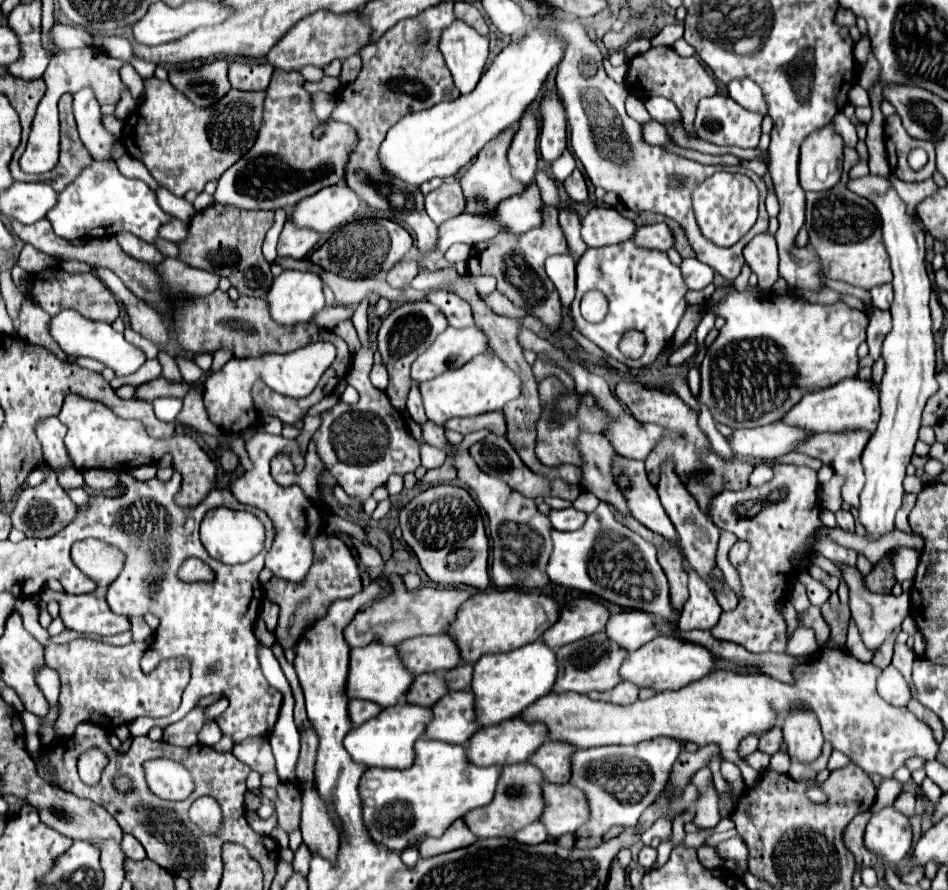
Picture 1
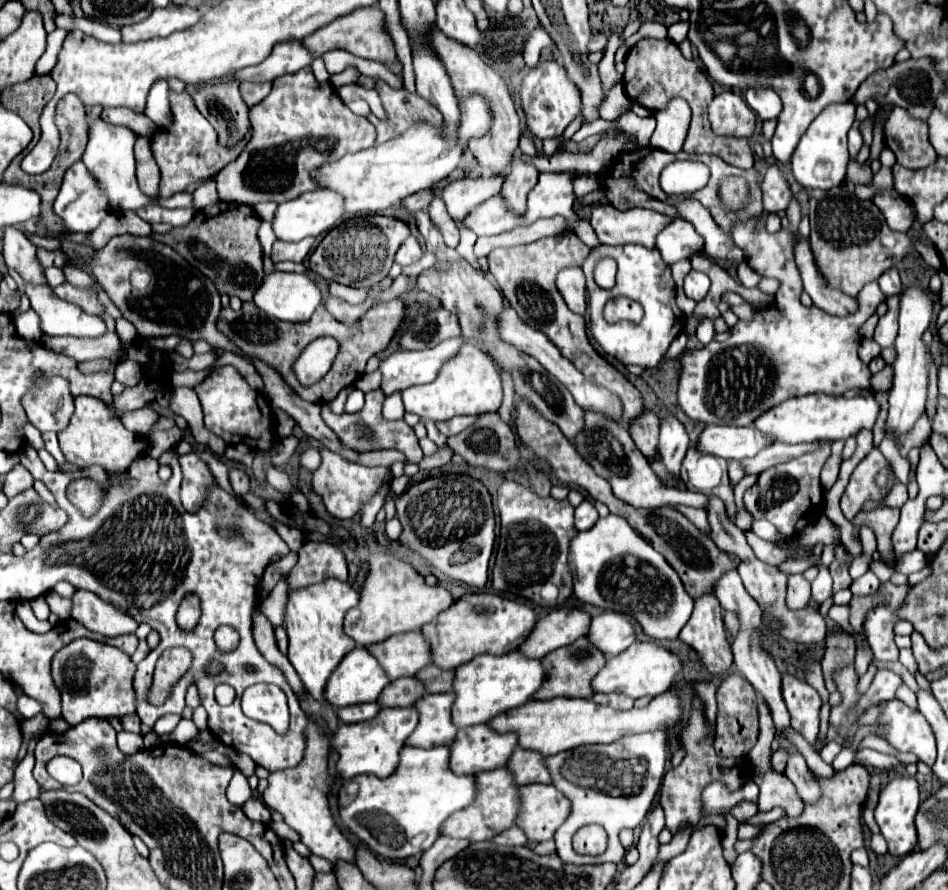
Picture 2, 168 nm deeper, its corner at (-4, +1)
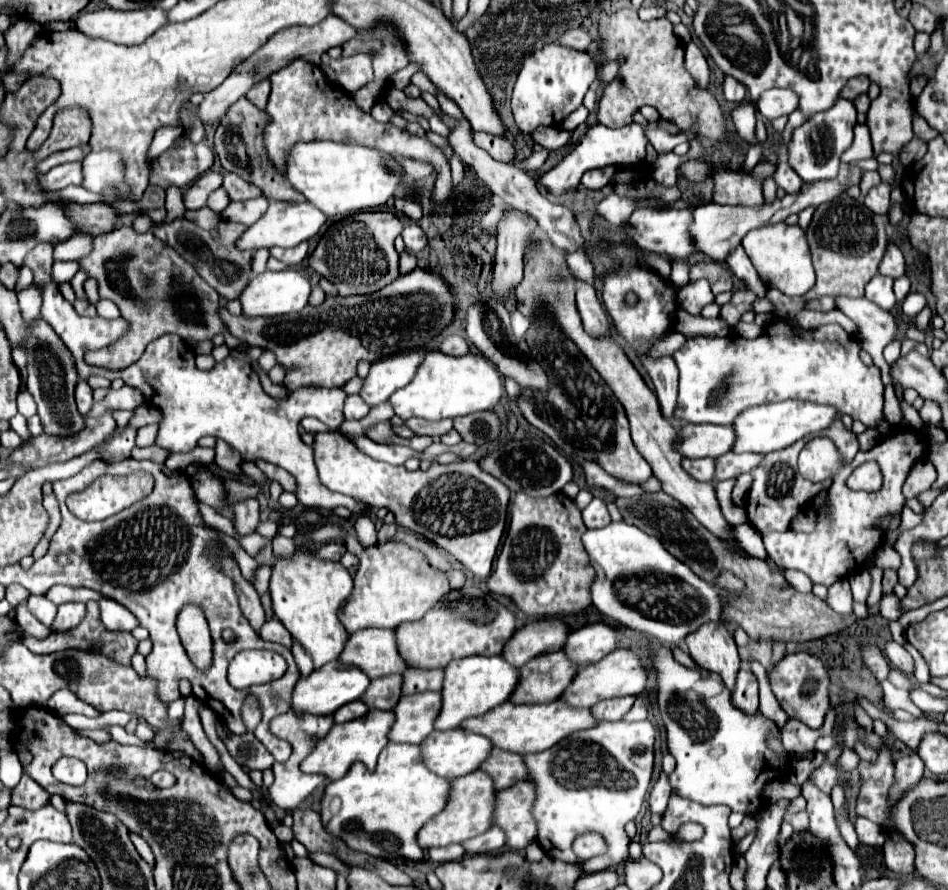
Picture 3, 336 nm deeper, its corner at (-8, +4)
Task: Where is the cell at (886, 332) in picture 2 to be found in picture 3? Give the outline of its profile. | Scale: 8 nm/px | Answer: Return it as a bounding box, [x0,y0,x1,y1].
[894,276,910,302]

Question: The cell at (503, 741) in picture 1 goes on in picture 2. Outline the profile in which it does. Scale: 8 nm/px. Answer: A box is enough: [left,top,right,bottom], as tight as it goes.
[450,725,518,775]

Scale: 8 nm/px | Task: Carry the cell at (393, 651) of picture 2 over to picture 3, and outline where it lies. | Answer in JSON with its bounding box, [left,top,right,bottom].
[338,628,404,678]

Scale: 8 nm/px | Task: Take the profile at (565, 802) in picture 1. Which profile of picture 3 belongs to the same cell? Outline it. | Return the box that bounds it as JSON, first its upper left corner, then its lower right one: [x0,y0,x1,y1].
[492,780,536,850]

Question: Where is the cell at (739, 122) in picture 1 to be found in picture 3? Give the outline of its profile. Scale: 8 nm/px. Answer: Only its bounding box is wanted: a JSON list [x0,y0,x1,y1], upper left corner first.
[724,76,746,104]

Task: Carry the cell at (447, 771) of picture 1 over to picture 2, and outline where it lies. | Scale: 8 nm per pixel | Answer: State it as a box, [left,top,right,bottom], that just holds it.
[338,747,476,859]

